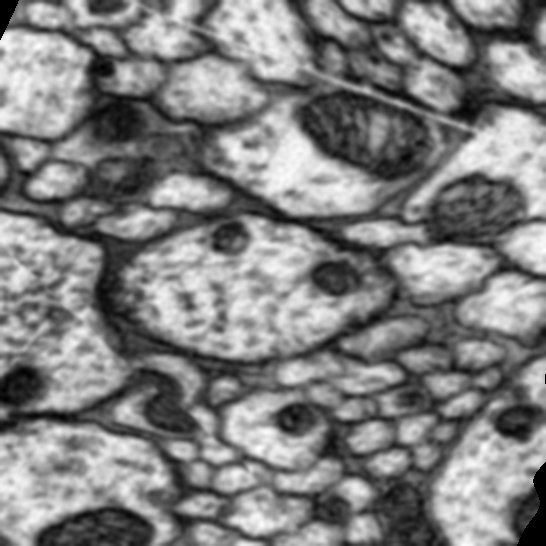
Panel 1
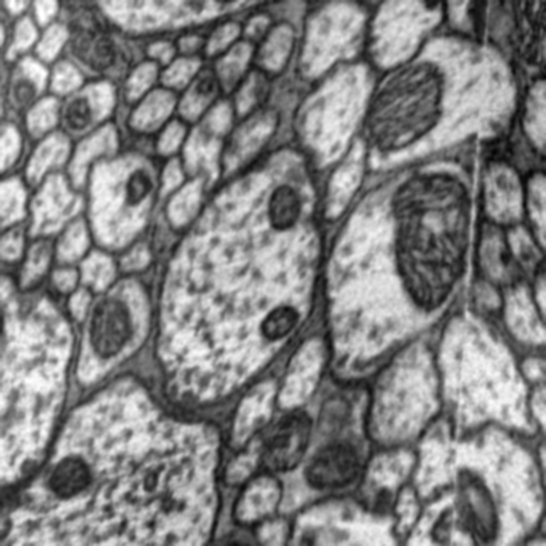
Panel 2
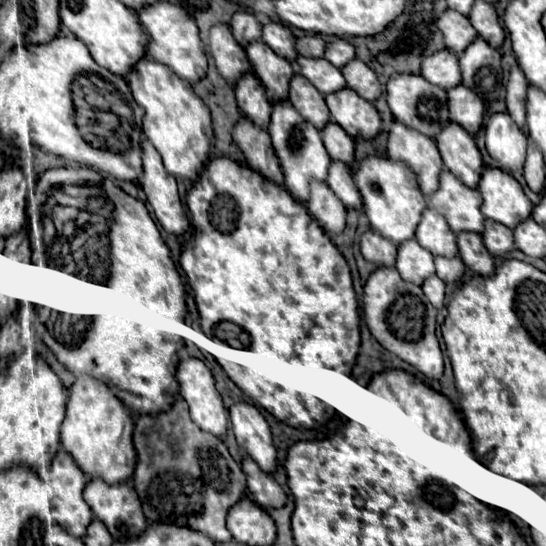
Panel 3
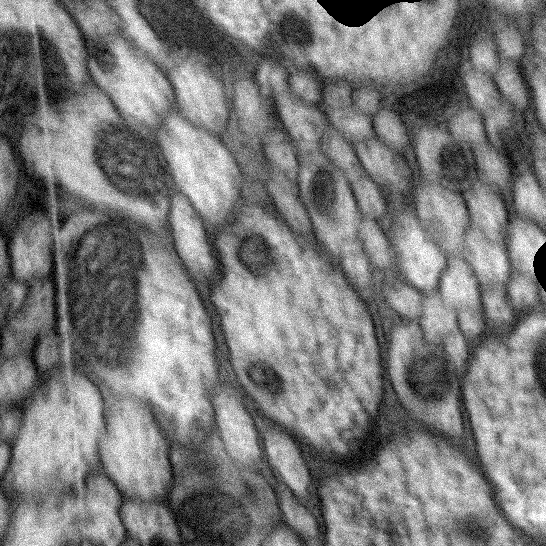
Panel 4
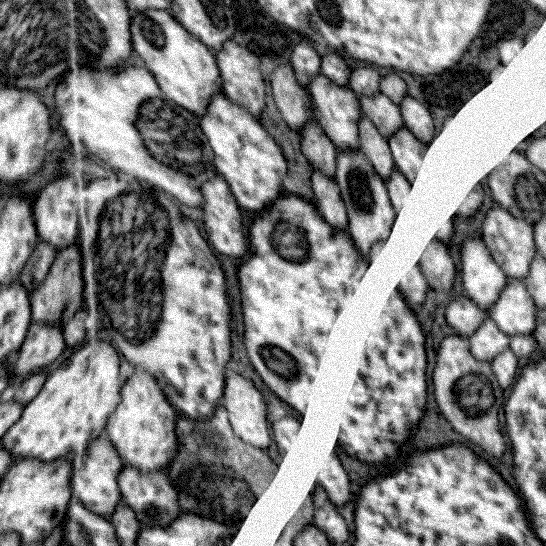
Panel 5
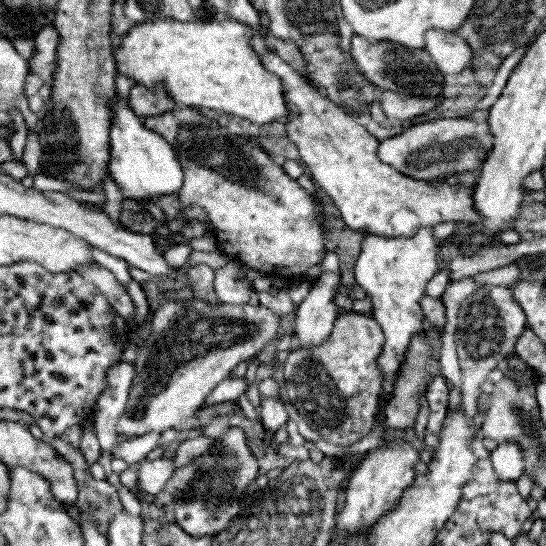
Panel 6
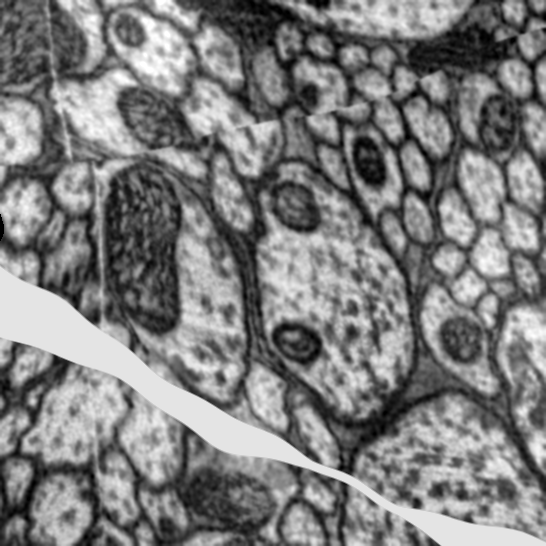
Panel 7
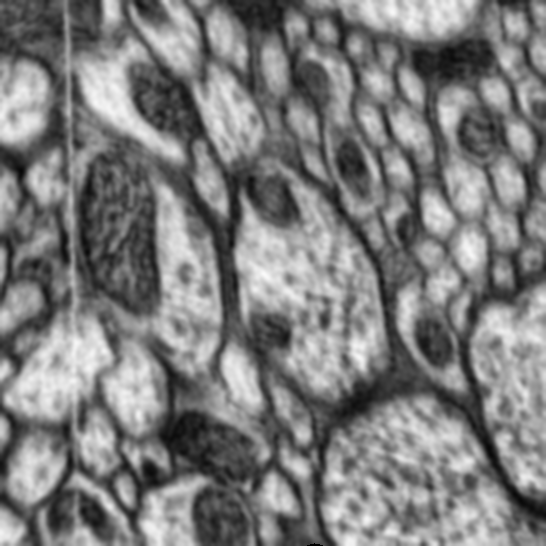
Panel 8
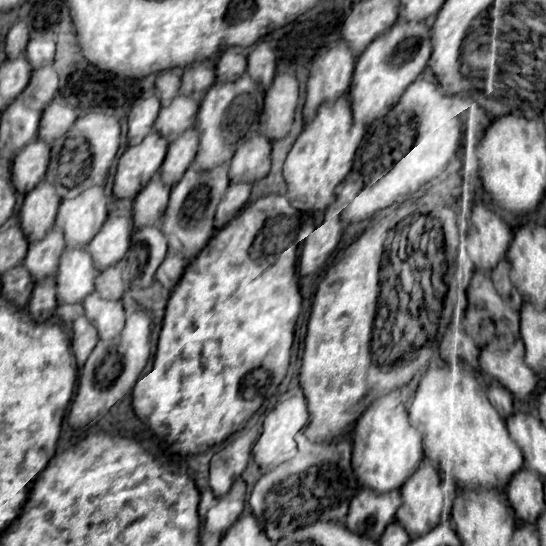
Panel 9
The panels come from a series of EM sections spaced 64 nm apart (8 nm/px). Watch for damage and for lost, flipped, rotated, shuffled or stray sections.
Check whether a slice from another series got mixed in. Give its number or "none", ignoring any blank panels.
6

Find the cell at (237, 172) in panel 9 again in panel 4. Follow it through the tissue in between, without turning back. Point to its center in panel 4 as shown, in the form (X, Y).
(277, 146)

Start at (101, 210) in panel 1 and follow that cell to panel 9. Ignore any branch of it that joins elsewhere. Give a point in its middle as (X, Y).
(224, 513)

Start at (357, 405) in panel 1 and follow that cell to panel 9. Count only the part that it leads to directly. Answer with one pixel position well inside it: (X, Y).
(148, 206)

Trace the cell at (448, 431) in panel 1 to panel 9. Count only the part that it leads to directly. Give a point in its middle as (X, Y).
(197, 80)

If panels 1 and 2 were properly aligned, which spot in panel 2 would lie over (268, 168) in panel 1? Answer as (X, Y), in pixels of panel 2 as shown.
(359, 306)

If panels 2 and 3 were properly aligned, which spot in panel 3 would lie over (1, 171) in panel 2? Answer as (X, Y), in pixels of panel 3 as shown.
(504, 155)

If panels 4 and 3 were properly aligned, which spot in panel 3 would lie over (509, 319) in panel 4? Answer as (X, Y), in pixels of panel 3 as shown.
(488, 270)

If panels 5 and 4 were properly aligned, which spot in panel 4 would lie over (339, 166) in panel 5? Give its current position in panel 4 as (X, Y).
(305, 182)

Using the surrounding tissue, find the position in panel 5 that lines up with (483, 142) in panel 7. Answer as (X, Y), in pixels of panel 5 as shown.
(516, 215)

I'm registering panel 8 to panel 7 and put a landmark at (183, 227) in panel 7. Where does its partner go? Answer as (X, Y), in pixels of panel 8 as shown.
(160, 204)

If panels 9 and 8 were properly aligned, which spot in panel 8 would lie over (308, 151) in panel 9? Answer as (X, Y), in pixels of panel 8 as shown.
(246, 119)

